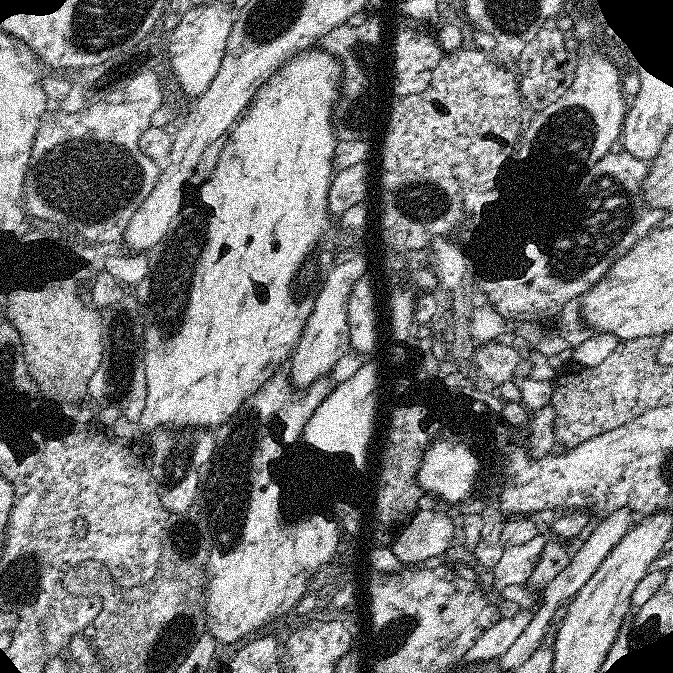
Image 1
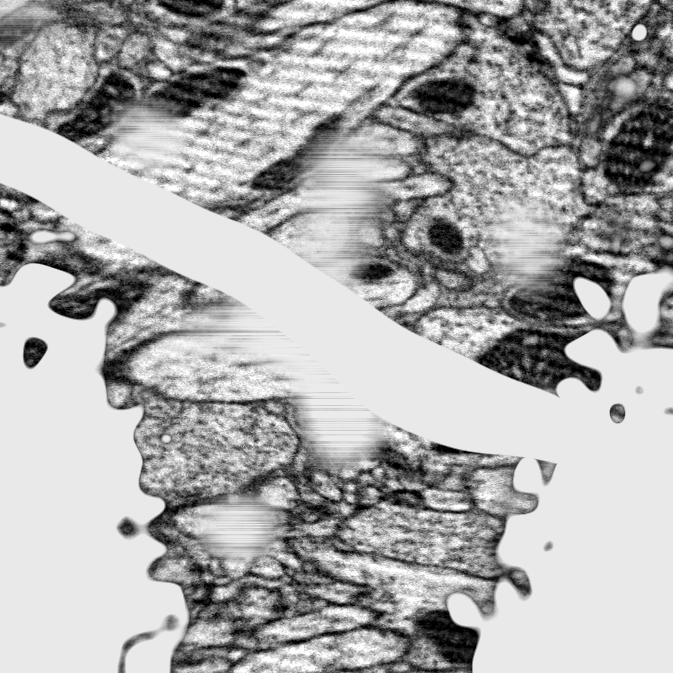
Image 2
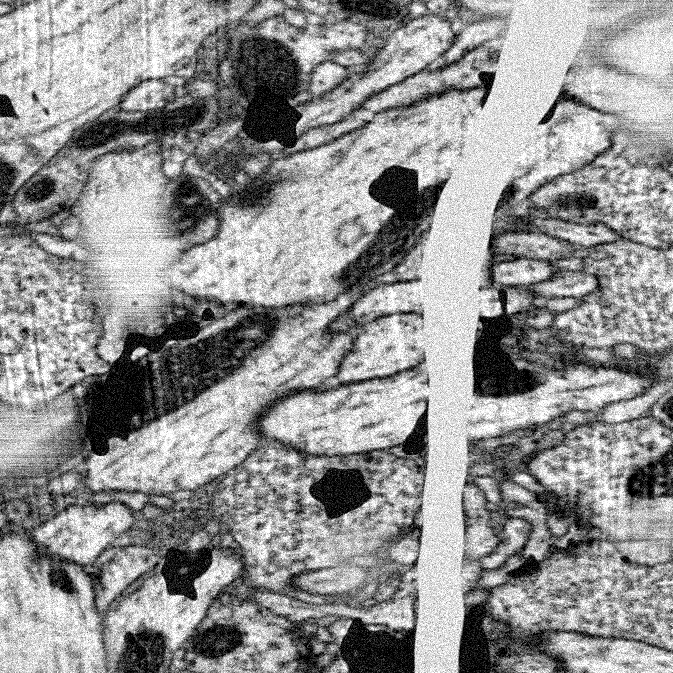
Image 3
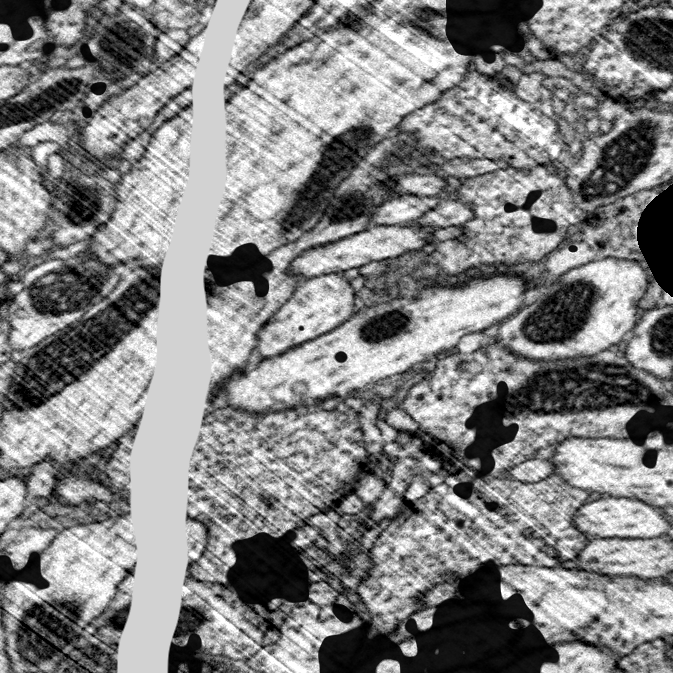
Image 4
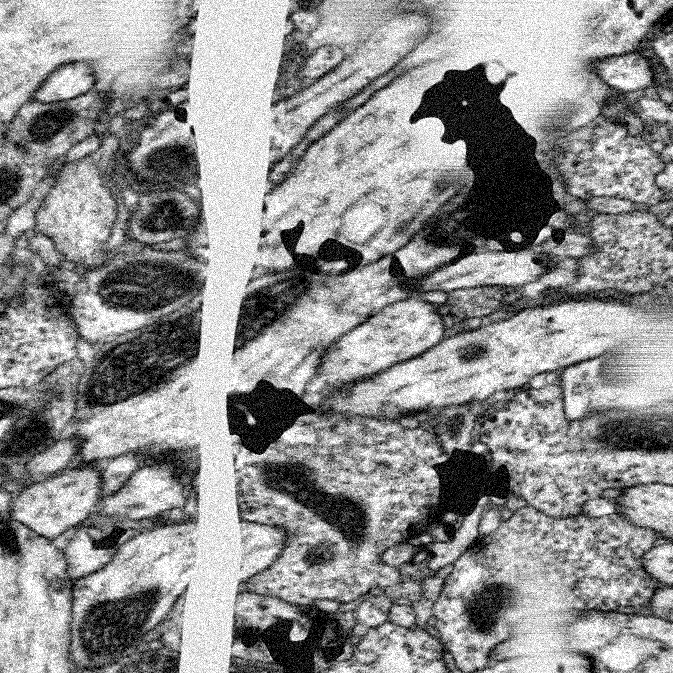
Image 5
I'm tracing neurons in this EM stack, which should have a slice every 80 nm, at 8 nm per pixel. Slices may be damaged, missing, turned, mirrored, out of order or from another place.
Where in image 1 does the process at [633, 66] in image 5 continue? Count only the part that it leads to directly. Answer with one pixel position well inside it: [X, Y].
[287, 16]

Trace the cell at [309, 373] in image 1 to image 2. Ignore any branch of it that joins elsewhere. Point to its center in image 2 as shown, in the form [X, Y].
[303, 200]

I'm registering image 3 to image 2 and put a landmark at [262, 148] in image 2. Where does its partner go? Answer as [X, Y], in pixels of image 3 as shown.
[337, 243]

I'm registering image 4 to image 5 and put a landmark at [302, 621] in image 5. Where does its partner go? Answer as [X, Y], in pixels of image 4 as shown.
[234, 606]

